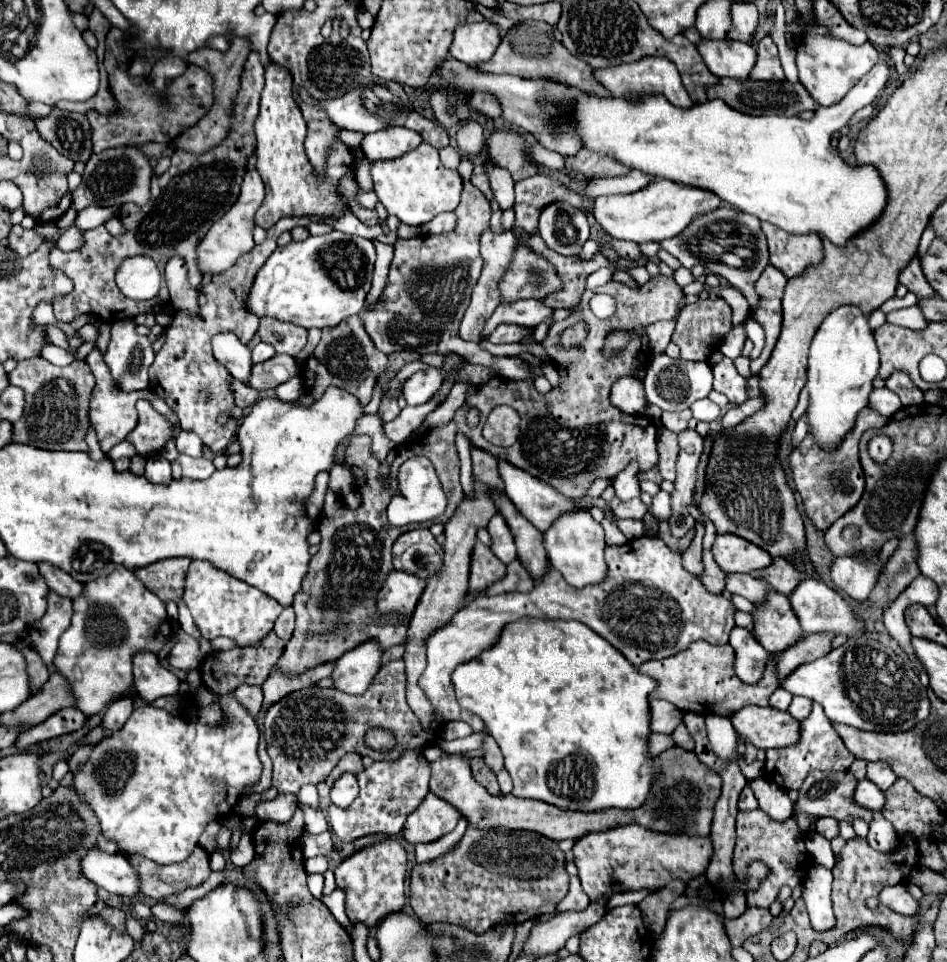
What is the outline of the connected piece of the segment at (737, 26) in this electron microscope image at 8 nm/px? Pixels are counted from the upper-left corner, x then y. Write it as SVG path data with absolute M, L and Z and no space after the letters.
M734 2L732 4L732 28L728 38L734 42L746 42L752 44L754 42L754 34L756 34L756 26L758 26L758 10L752 4L740 4Z

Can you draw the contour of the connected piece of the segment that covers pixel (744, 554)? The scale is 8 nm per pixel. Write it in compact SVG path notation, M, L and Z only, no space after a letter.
M720 534L716 536L716 542L712 546L712 554L716 564L726 572L726 574L746 574L758 568L766 568L772 562L772 556L742 540L740 536L732 536L732 534Z

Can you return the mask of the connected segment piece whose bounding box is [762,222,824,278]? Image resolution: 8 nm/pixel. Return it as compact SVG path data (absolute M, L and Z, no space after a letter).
M762 222L762 232L768 238L770 264L784 272L786 278L802 276L810 266L818 266L824 258L820 238L790 238L790 234L766 222Z

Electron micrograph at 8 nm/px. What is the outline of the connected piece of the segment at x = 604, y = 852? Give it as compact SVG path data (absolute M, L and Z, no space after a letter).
M638 824L618 826L602 834L588 834L574 844L574 862L578 866L578 878L584 892L594 902L596 898L610 896L616 892L662 888L670 880L678 878L690 882L702 876L712 858L712 842L708 836L686 836L686 834L662 834L646 830Z

